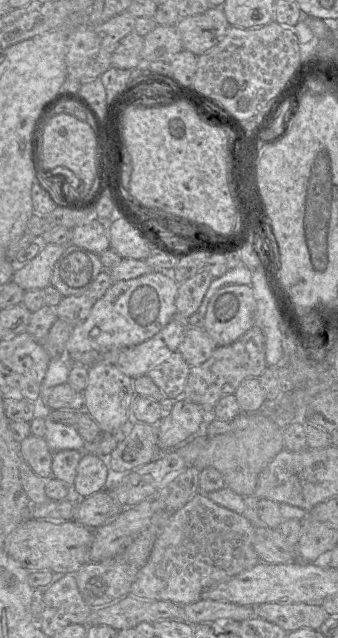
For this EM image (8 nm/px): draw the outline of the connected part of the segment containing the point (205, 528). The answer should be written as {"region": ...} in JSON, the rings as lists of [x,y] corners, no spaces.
{"region":[[[198,492],[163,527],[128,595],[181,606],[200,600],[205,589],[260,562],[253,547],[253,529],[254,525],[243,515],[215,504],[206,494]]]}

